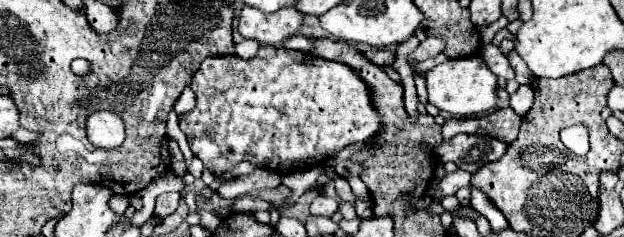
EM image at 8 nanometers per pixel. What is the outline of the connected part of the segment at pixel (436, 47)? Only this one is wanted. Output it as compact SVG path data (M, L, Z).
M426 38L424 42L420 42L420 46L414 50L414 54L410 54L410 56L408 56L408 62L412 62L412 60L422 62L422 60L434 58L434 56L442 54L442 52L444 52L444 48L446 48L444 38Z

